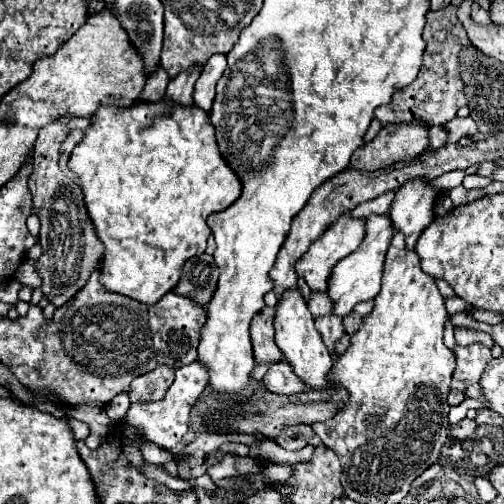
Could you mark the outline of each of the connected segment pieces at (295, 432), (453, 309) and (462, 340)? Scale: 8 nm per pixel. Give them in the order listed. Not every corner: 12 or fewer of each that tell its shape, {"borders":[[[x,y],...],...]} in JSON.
{"borders":[[[311,426],[283,428],[273,440],[285,450],[301,450],[311,436]],[[455,296],[444,299],[449,315],[471,310],[464,300]],[[457,328],[455,342],[469,346],[473,342],[493,346],[493,338],[473,328]]]}

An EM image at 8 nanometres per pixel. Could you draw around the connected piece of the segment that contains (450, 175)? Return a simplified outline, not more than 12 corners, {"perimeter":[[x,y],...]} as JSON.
{"perimeter":[[465,171],[443,174],[431,185],[438,190],[450,190],[462,184]]}

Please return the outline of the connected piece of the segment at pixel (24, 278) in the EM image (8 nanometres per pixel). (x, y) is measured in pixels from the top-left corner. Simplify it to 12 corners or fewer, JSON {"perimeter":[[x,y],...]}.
{"perimeter":[[23,260],[13,278],[33,290],[41,286],[35,260]]}

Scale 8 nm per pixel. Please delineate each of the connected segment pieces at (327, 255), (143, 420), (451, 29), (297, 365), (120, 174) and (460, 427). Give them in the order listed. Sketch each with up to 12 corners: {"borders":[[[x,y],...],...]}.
{"borders":[[[343,212],[297,260],[313,292],[365,238],[365,218]],[[199,362],[175,372],[161,402],[131,404],[121,422],[171,450],[207,388]],[[457,8],[427,12],[421,72],[375,110],[439,126],[467,104]],[[297,288],[275,306],[275,342],[295,374],[327,388],[333,358]],[[99,106],[67,166],[143,304],[241,196],[197,106]],[[463,418],[451,424],[451,438],[467,440],[477,424]]]}

